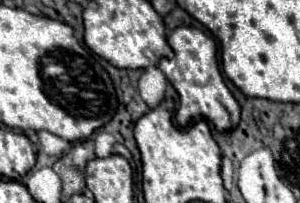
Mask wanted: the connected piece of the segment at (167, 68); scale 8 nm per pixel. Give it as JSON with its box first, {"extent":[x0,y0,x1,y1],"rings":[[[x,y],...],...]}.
{"extent":[158,27,241,131],"rings":[[[177,27],[167,37],[167,43],[175,51],[175,57],[173,59],[162,58],[158,66],[165,73],[165,77],[171,81],[175,91],[179,93],[179,109],[175,115],[177,125],[187,127],[191,121],[205,119],[217,127],[217,131],[229,131],[237,127],[239,113],[241,113],[239,103],[235,101],[235,97],[231,95],[231,91],[227,89],[221,77],[215,41],[207,33],[195,27]]]}

